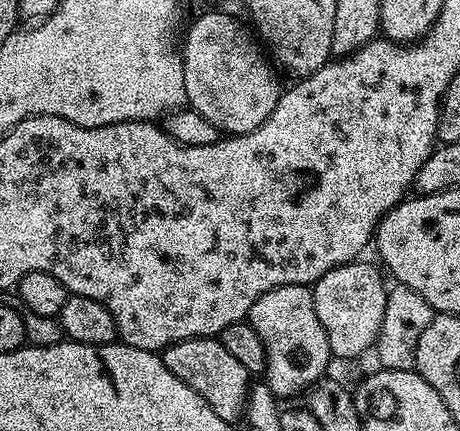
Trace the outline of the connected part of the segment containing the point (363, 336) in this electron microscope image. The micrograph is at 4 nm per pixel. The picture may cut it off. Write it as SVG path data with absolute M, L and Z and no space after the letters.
M364 262L338 265L327 271L312 287L318 321L322 321L322 329L326 329L326 341L330 341L330 349L337 360L356 359L367 351L369 354L376 346L376 338L386 317L389 288L384 287L385 276L380 276L370 264Z

